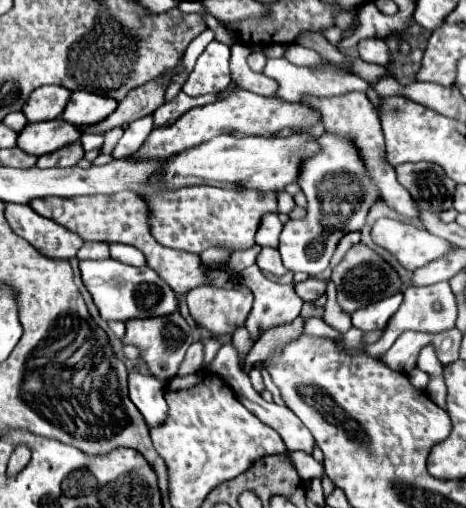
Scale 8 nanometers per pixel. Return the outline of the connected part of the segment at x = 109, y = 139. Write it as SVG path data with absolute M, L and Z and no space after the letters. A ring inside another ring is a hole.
M116 127L103 133L104 145L101 154L110 154L117 142L123 135L124 130L121 127Z

